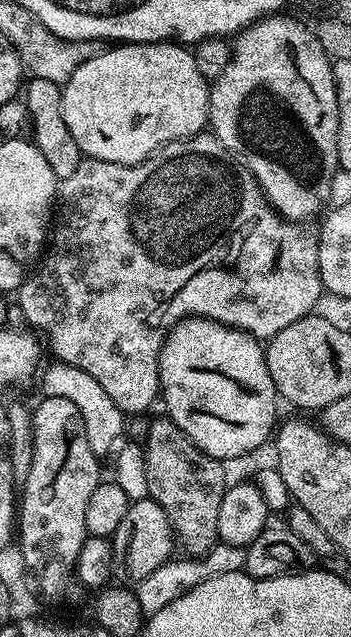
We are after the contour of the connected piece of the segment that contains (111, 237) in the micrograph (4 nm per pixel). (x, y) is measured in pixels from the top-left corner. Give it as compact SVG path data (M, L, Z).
M203 131L197 137L185 137L182 141L173 141L170 145L163 145L158 152L152 154L146 161L141 161L139 165L121 165L120 163L108 163L95 157L84 159L80 167L68 179L60 182L60 209L62 214L57 214L56 224L52 229L52 249L54 253L47 252L41 262L42 273L34 271L27 276L22 285L16 290L16 303L23 309L26 317L25 324L34 329L39 329L46 336L46 341L50 344L50 349L55 353L54 357L59 362L71 365L86 371L104 387L109 398L116 407L122 409L126 415L131 413L142 413L155 400L160 397L160 375L158 374L158 364L162 355L162 348L166 341L148 341L148 331L142 329L142 321L148 317L146 311L146 297L148 295L148 283L152 283L152 275L156 273L154 267L168 261L168 257L214 257L222 259L220 267L216 269L204 269L200 277L210 279L210 293L186 293L184 295L184 305L194 307L198 311L198 317L206 317L210 321L218 321L221 325L231 325L234 329L243 329L246 333L251 333L253 337L259 339L269 339L274 337L288 323L296 323L296 319L311 316L315 312L314 304L321 297L324 297L322 280L320 279L320 267L318 266L318 242L313 236L305 233L305 228L299 227L291 221L278 216L274 208L266 200L266 194L258 186L258 180L247 171L245 165L237 160L233 153L230 153L218 142L217 137L209 132Z

